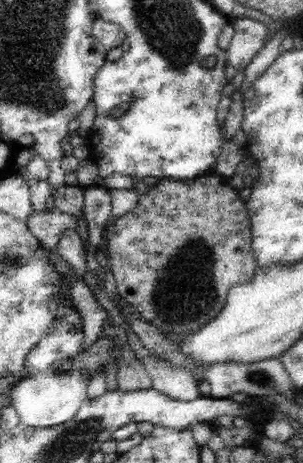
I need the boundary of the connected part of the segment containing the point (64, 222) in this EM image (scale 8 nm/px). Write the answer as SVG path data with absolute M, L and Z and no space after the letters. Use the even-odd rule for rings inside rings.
M48 206L45 212L33 212L28 220L29 231L45 243L47 247L55 247L65 230L74 228L79 232L79 222L72 214L59 211L56 207Z

